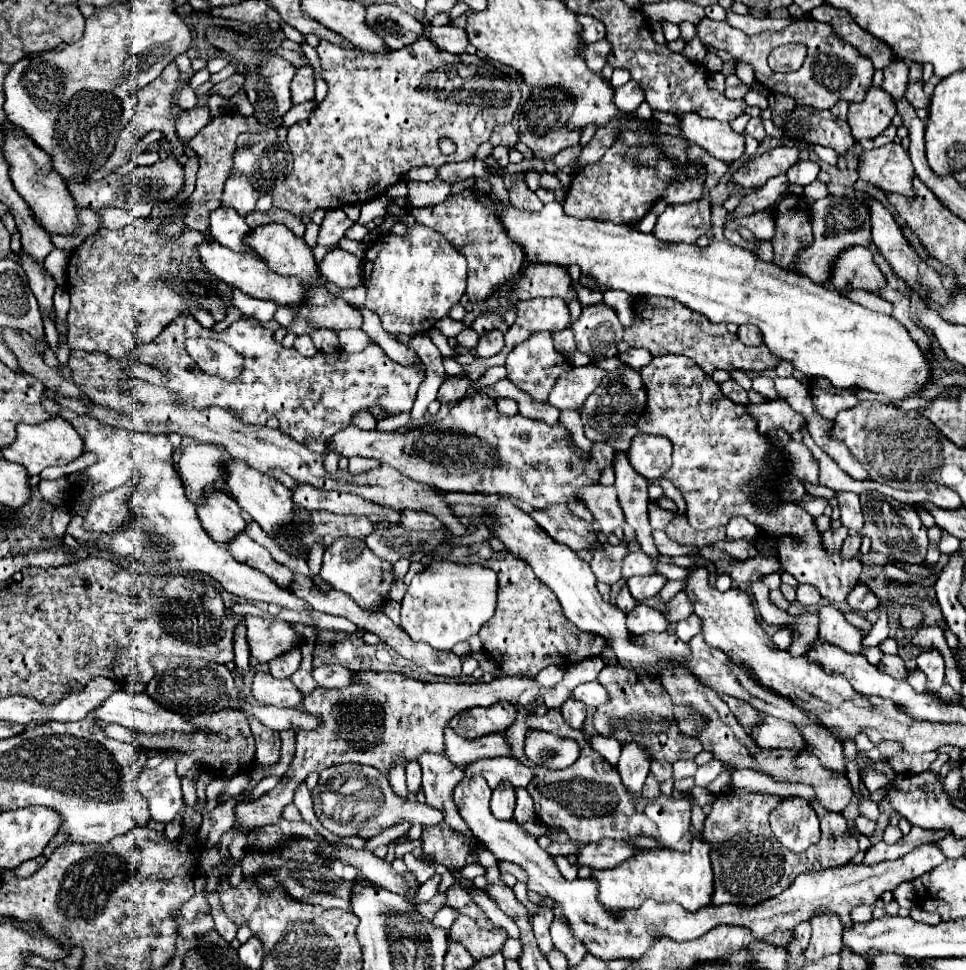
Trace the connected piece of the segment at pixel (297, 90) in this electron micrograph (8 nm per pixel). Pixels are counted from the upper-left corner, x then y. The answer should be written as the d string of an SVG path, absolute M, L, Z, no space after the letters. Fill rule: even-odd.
M302 66L296 70L292 80L292 104L302 104L314 100L314 70Z

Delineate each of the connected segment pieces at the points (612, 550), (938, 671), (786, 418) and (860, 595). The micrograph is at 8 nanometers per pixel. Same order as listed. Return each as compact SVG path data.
M622 540L616 546L604 542L602 550L594 552L594 560L592 560L590 568L592 568L592 572L596 574L596 578L600 582L614 584L614 582L618 582L622 578L620 570L622 570L622 560L628 554L628 546L630 546L628 540Z
M926 650L918 658L918 668L928 676L926 688L930 692L938 692L938 688L944 684L944 660L938 650Z
M772 400L760 408L750 406L748 412L754 416L761 434L774 430L774 428L784 428L788 434L794 434L794 432L800 432L802 426L806 424L806 418L794 412L786 402Z
M856 584L856 586L850 590L846 602L848 602L848 606L850 606L852 610L860 610L860 612L872 612L872 610L876 610L876 606L880 604L880 600L878 600L864 584Z

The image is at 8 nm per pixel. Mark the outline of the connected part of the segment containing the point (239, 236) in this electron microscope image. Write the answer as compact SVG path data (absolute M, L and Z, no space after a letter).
M218 208L210 216L210 234L222 246L234 252L254 252L244 242L244 236L248 232L250 226L244 222L244 218L238 212L234 212L234 208Z

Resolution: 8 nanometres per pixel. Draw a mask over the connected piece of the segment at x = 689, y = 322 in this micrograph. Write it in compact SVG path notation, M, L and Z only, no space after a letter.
M632 298L634 322L624 328L624 342L632 348L646 348L652 356L678 354L694 360L708 376L716 368L722 370L742 370L742 372L766 372L778 364L776 356L770 356L770 350L762 346L746 346L738 340L736 334L726 330L726 324L712 324L702 314L692 312L684 304L666 298Z

